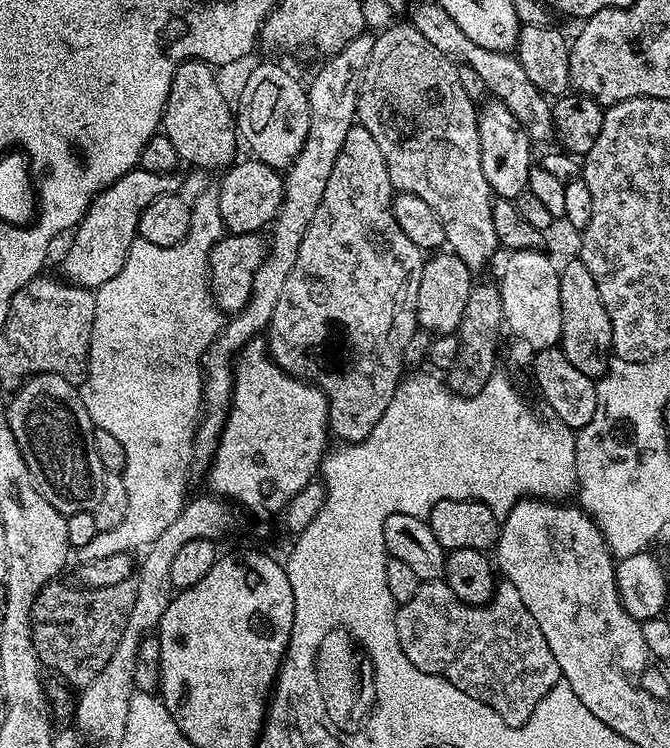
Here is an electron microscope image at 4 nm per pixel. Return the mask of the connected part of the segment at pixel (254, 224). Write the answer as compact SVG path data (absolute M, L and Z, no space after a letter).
M247 159L233 163L221 175L225 176L221 178L220 185L215 189L218 194L218 210L222 210L222 222L225 229L234 236L247 232L259 233L267 229L276 219L284 201L283 175L258 159Z

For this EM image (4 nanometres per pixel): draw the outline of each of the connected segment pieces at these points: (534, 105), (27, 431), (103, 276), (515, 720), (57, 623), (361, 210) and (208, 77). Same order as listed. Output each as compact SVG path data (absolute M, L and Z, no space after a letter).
M434 2L420 4L416 9L414 8L411 9L413 12L410 20L420 31L422 38L426 38L426 42L438 46L442 55L460 64L470 66L482 78L487 91L495 99L503 100L505 106L518 118L518 122L526 130L529 140L539 142L539 140L549 139L551 141L553 139L552 104L549 97L538 91L534 82L530 82L526 70L522 70L520 61L516 59L515 55L494 50L482 50L482 46L474 46L474 42L470 42L470 38L466 38L466 34L462 34L462 29L454 22L454 18L450 18L450 14L446 14L446 10L442 10L442 6L438 6Z
M38 373L29 376L19 388L11 393L8 401L8 421L14 430L14 438L18 438L18 448L22 450L22 458L26 458L26 466L30 466L32 480L36 489L64 516L73 516L79 512L93 512L102 498L102 478L104 467L94 451L94 425L86 406L82 402L77 385L71 384L58 374Z
M135 167L122 174L108 188L103 188L88 208L87 214L81 218L71 233L72 249L64 256L63 279L79 288L98 289L122 266L126 266L126 254L130 254L130 246L138 239L140 215L150 202L163 196L179 193L179 175L170 172L147 172L145 168Z
M506 579L496 585L496 592L486 604L467 604L450 590L446 582L430 580L421 582L418 594L410 598L410 602L399 605L396 610L398 626L398 642L402 642L402 650L419 672L434 674L450 681L458 690L470 694L470 698L478 698L486 706L490 706L506 723L515 728L522 727L534 714L534 706L551 690L561 683L560 667L554 662L554 654L550 654L550 646L546 646L546 638L542 638L542 630L538 630L538 622L526 610L526 602L522 602L522 594Z
M135 577L124 579L116 586L102 588L85 588L76 584L70 586L62 581L55 580L45 584L36 595L32 607L32 641L43 667L54 670L66 680L64 682L67 685L83 688L89 685L98 676L99 671L110 662L118 642L121 641L129 622L130 611L133 610L137 598L137 579Z
M359 122L352 125L350 134L346 134L346 142L330 170L330 182L326 182L326 194L322 194L322 202L318 206L318 214L314 214L314 222L306 230L302 238L302 246L298 246L298 258L294 262L294 270L290 270L290 278L286 278L286 286L282 286L282 298L278 298L278 306L274 306L272 320L266 329L268 350L272 353L272 360L282 370L289 372L291 376L297 376L300 380L306 380L316 385L328 398L328 427L337 441L346 444L356 444L359 440L365 440L374 426L378 426L378 418L386 414L386 406L396 393L396 387L406 372L403 360L406 346L410 338L418 329L416 323L416 307L418 306L418 282L422 282L422 270L424 269L425 253L410 238L392 213L392 201L394 189L390 182L390 174L386 170L386 162L382 158L382 150L378 150L378 142L374 142L370 130L366 130Z
M199 58L185 60L176 67L174 82L164 107L162 132L170 138L170 142L174 142L174 150L178 150L185 165L188 163L196 168L224 170L237 159L238 120L212 68L209 61Z

